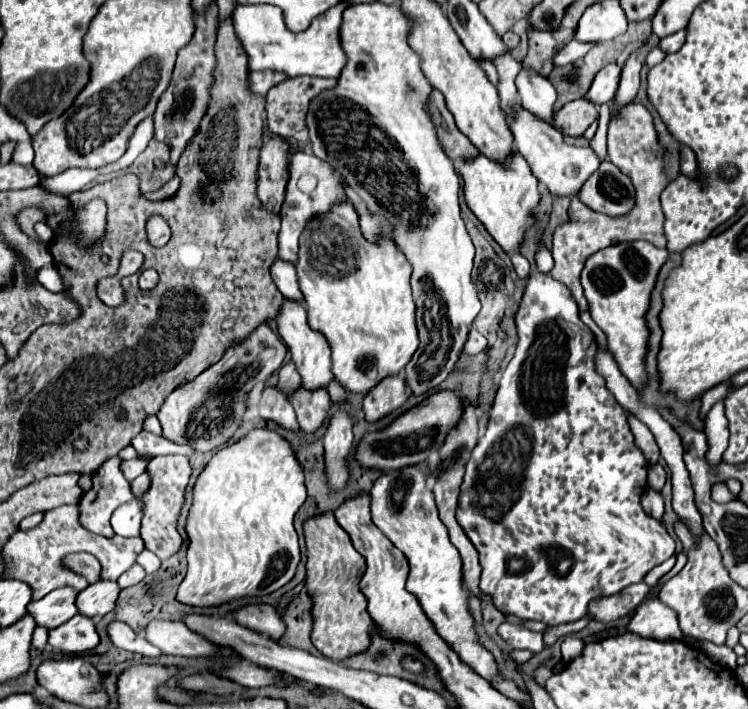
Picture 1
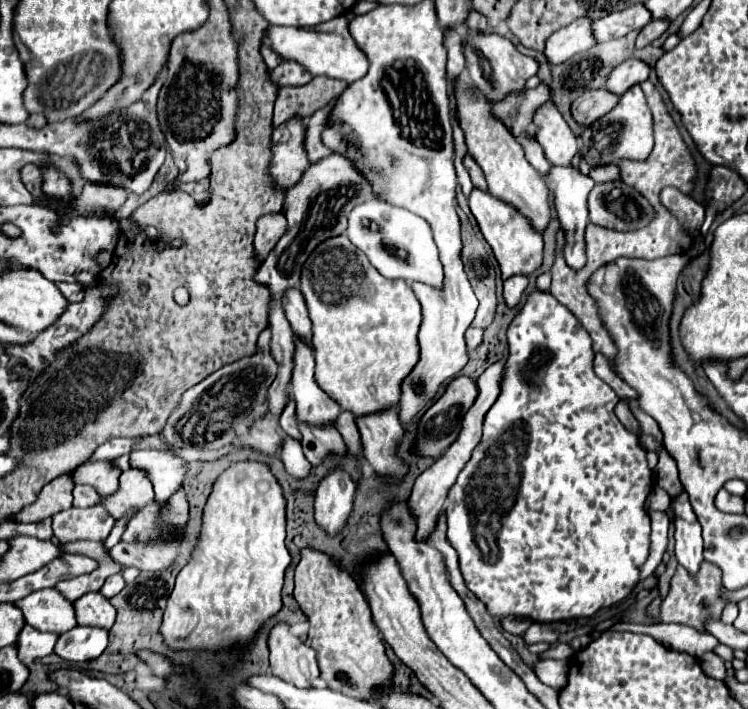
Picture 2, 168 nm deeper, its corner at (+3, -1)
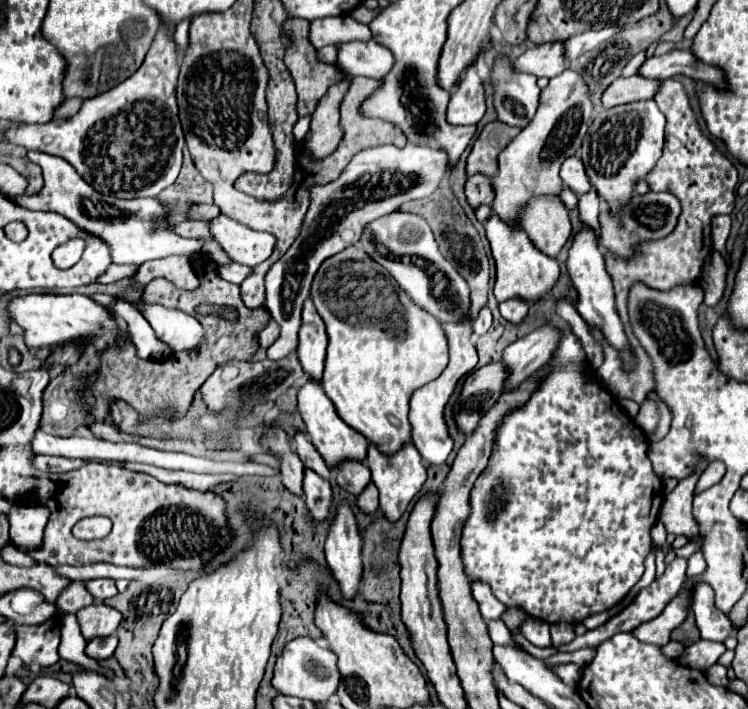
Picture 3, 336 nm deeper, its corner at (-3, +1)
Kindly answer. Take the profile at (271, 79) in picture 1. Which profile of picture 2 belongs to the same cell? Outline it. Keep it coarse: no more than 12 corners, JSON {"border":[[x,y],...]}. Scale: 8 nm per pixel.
{"border":[[295,61],[271,71],[277,85],[305,85],[311,73]]}

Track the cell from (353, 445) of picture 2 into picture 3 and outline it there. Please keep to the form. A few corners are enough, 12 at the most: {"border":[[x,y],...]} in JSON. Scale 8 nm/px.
{"border":[[371,481],[357,505],[365,513],[379,507],[378,490]]}

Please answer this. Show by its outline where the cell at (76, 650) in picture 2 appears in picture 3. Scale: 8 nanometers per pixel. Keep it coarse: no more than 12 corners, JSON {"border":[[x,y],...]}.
{"border":[[93,637],[85,655],[107,659],[117,647],[117,637]]}

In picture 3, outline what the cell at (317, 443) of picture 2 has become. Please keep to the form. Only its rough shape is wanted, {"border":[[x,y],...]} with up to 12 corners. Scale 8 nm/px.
{"border":[[363,461],[333,467],[337,483],[359,495],[371,479]]}

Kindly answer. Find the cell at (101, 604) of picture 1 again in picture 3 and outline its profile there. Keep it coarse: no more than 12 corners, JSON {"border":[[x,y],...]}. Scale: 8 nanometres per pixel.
{"border":[[105,603],[79,609],[83,637],[115,633],[123,615]]}

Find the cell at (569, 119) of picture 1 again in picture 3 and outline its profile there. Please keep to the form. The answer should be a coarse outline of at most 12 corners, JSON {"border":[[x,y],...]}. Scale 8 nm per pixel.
{"border":[[619,77],[603,93],[603,109],[653,99],[659,81]]}

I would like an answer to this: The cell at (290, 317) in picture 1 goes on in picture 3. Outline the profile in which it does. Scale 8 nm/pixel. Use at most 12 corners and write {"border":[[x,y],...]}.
{"border":[[315,379],[299,387],[299,413],[329,467],[363,459],[351,429]]}

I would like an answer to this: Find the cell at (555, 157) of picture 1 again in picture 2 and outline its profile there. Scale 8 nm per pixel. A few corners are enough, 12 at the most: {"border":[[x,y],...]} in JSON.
{"border":[[577,167],[543,177],[559,213],[565,263],[587,263],[587,195],[593,179]]}

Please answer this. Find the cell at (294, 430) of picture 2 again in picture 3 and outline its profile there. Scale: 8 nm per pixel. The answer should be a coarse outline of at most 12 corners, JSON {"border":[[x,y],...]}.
{"border":[[297,431],[295,449],[305,467],[329,479],[331,469],[313,449],[307,433]]}

